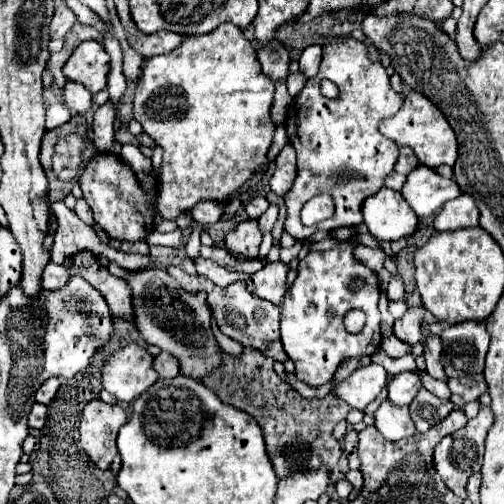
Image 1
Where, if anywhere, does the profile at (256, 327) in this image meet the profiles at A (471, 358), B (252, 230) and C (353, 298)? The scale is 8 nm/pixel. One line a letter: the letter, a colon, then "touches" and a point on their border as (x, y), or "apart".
A: apart
B: apart
C: touches (279, 334)

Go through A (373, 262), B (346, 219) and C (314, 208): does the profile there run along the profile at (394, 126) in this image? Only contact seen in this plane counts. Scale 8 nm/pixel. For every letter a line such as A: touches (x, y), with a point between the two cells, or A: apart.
A: apart
B: touches (387, 116)
C: apart

